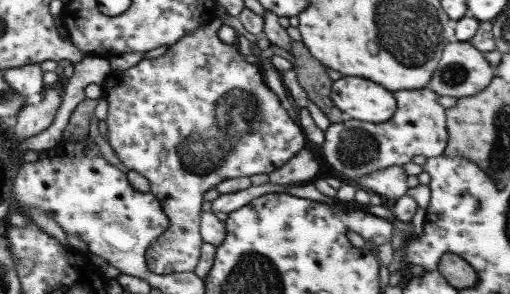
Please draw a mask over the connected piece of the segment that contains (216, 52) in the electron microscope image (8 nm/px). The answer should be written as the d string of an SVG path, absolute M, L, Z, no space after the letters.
M218 18L202 25L196 31L182 37L177 43L168 46L166 52L158 58L151 60L141 59L126 71L111 71L106 80L101 84L102 95L107 103L107 115L105 119L107 129L107 143L123 163L124 170L136 171L145 177L149 183L149 192L160 202L160 207L168 220L168 227L150 244L150 249L146 251L146 267L155 274L166 275L170 273L193 271L199 258L199 249L202 245L199 234L200 205L202 205L202 195L208 189L215 187L217 183L235 177L249 177L256 173L269 174L274 169L278 169L282 163L286 163L292 155L297 155L304 147L305 135L301 132L301 127L288 117L288 113L278 100L278 97L265 85L264 76L257 63L248 63L238 49L232 45L225 45L216 36L216 31L221 26Z

